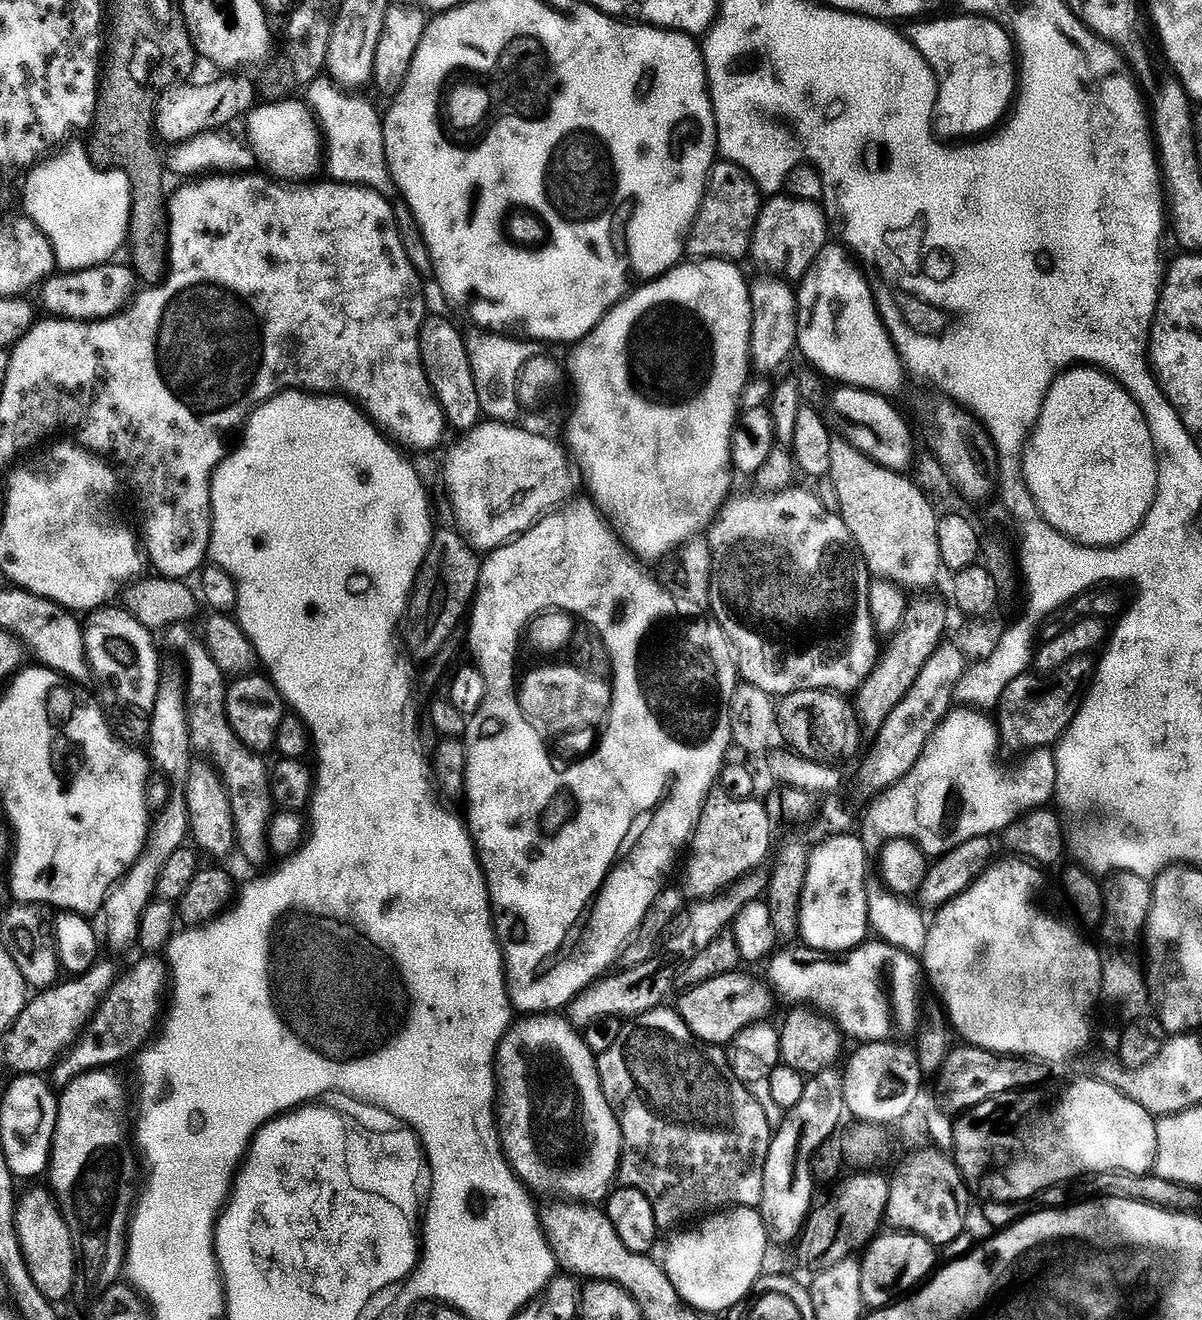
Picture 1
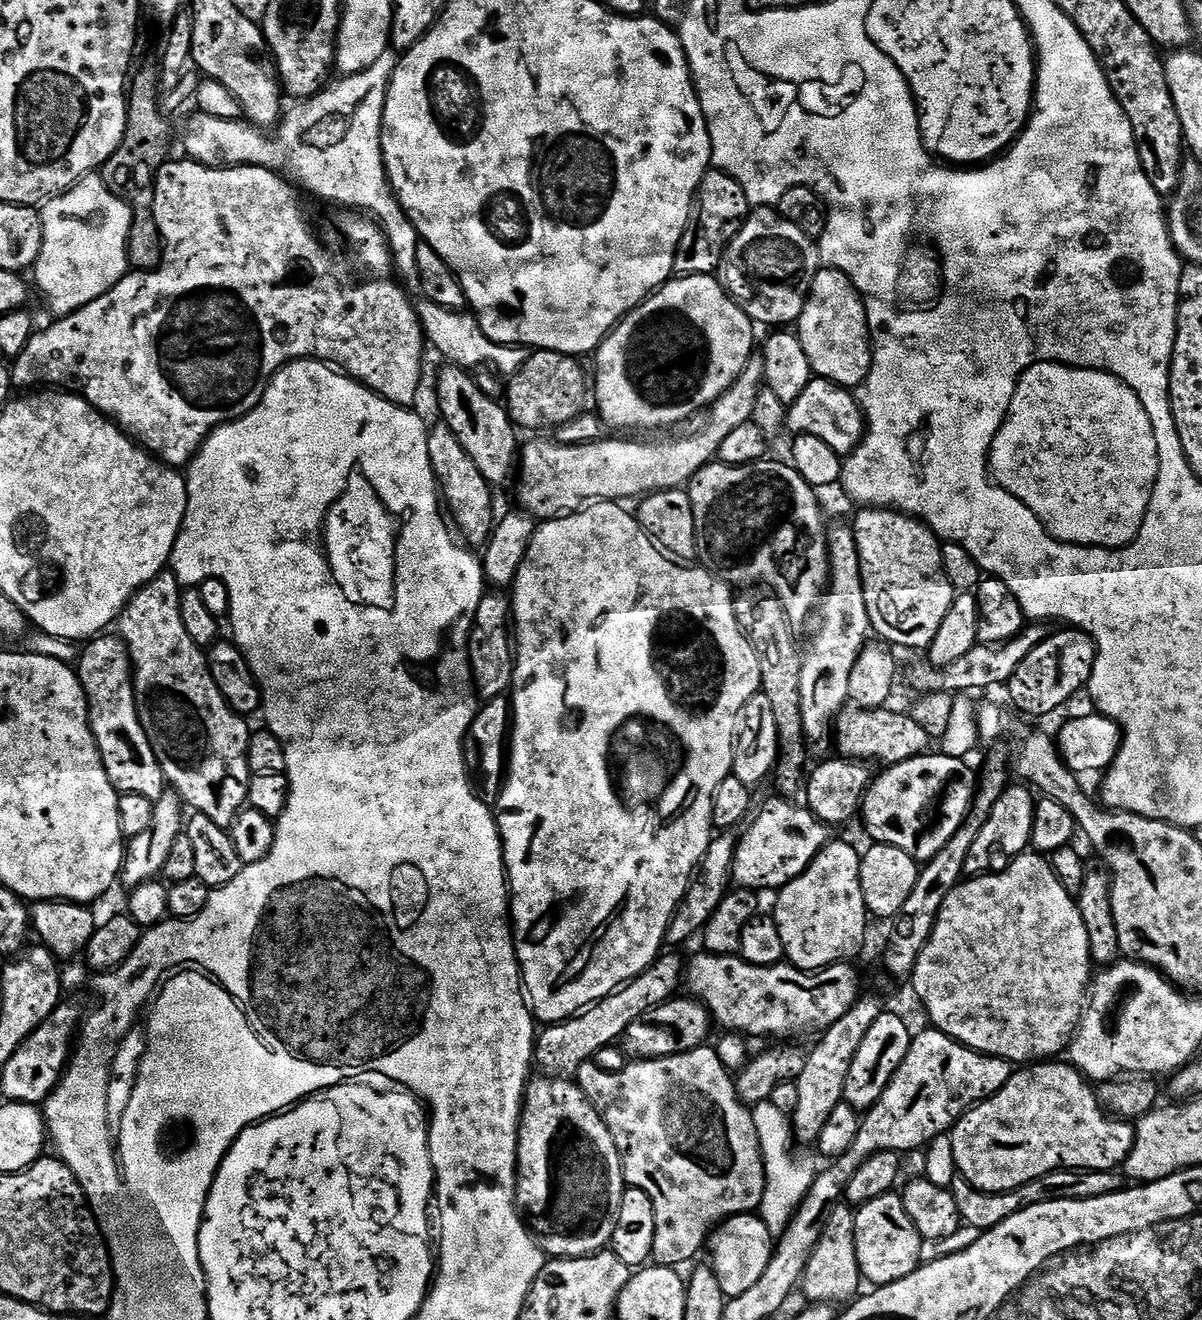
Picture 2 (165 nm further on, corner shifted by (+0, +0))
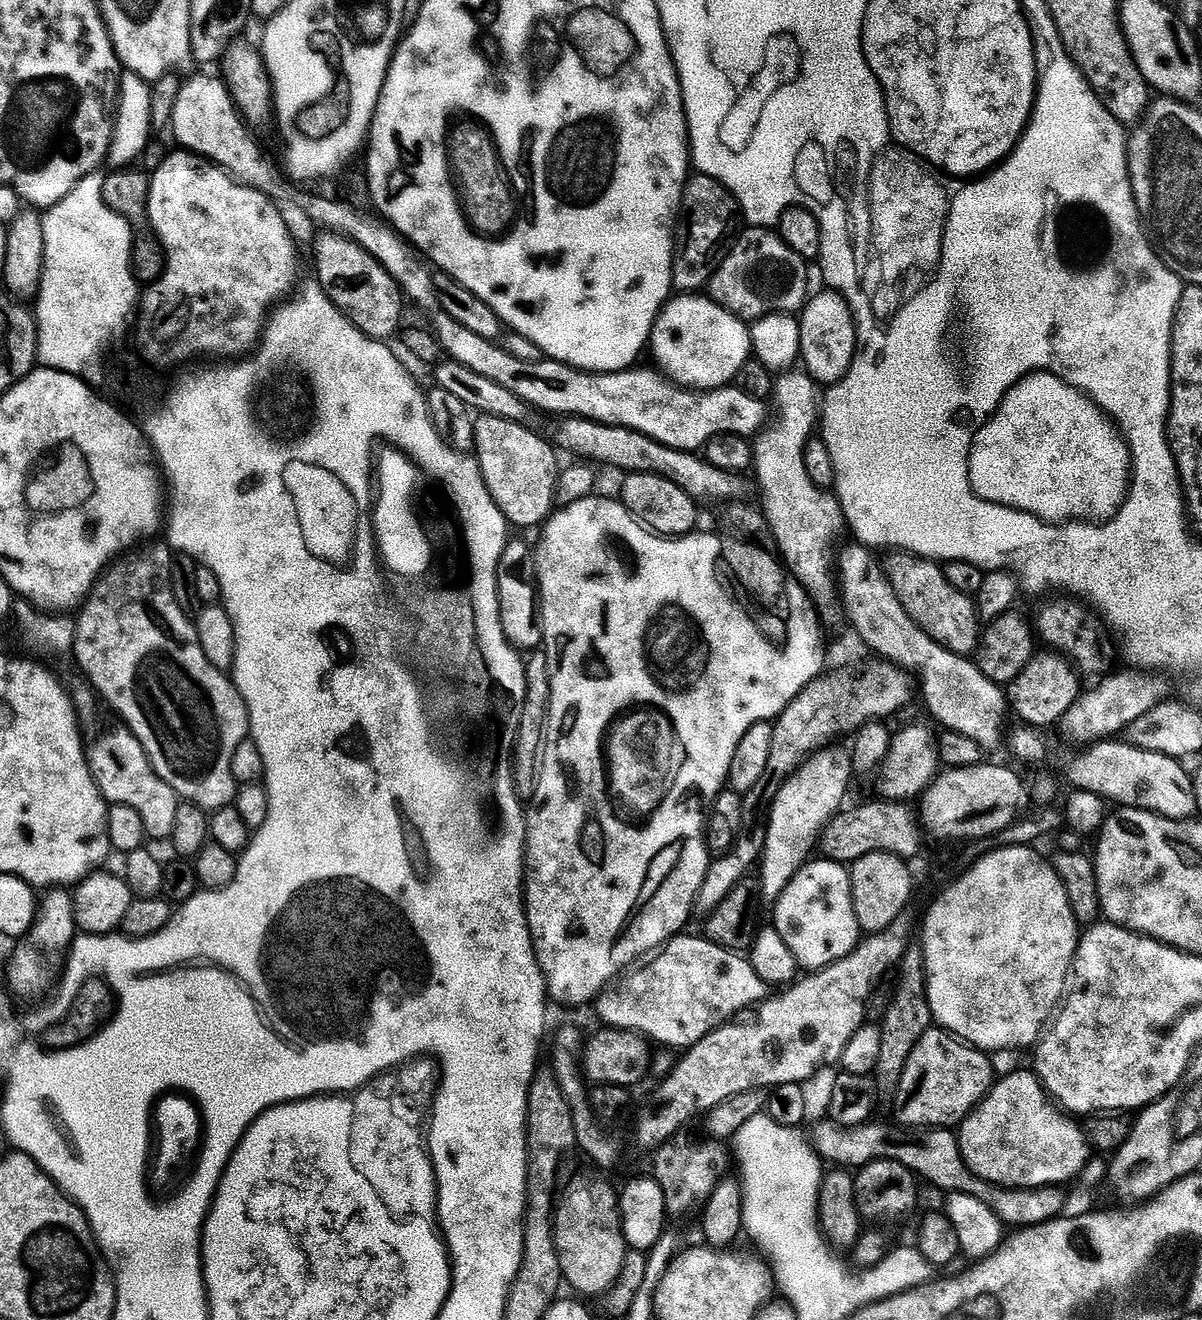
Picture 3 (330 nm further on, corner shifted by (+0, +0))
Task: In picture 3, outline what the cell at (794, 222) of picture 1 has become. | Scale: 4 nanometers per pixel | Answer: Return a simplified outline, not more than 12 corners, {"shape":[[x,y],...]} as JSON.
{"shape":[[748,226],[706,285],[745,322],[796,314],[809,261]]}

